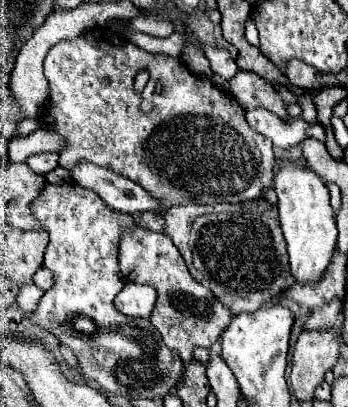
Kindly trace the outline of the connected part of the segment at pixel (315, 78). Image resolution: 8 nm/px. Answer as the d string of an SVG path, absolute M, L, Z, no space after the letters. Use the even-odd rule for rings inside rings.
M290 60L290 64L286 64L286 78L298 88L316 88L320 84L318 70L302 60Z

